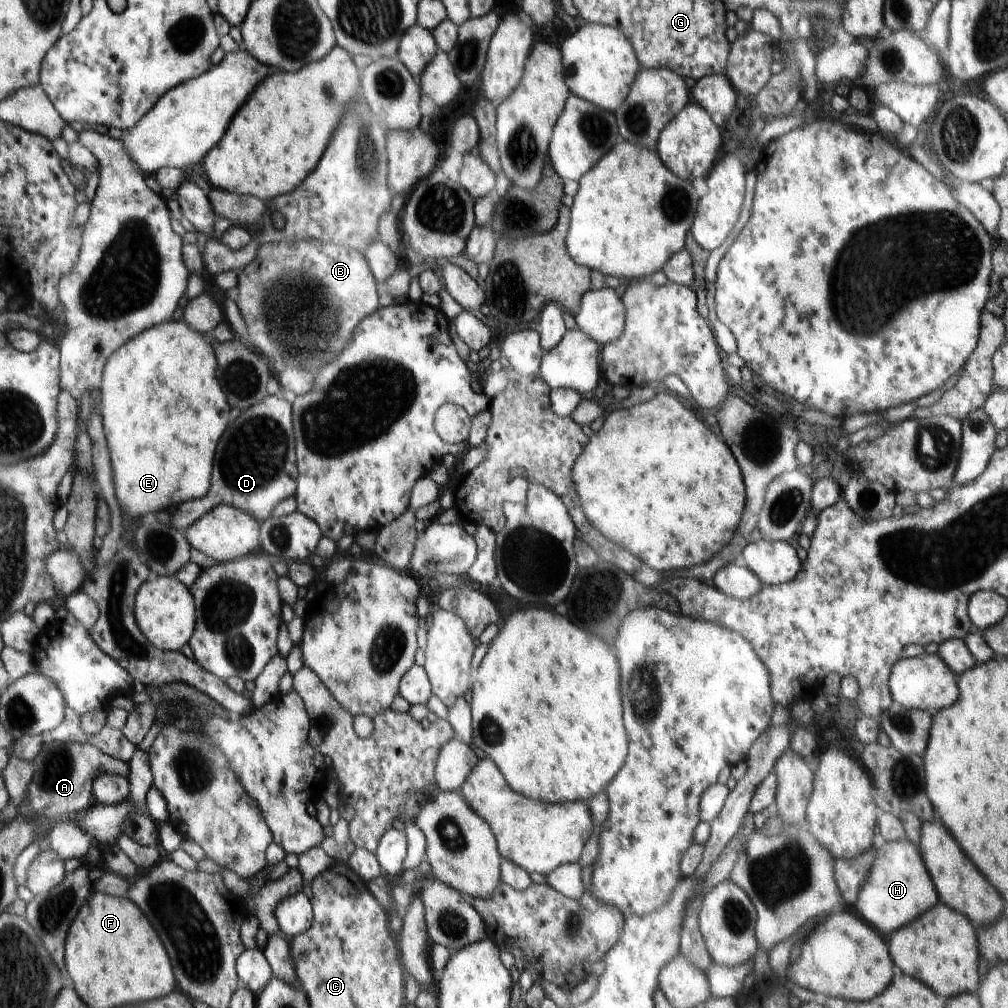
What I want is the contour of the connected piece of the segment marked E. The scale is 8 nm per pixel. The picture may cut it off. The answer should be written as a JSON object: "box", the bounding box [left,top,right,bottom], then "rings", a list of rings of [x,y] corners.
{"box":[100,320,230,516],"rings":[[[186,320],[168,322],[168,324],[162,324],[162,326],[156,326],[152,328],[150,332],[142,332],[138,334],[136,338],[132,338],[126,346],[122,346],[122,350],[114,352],[114,358],[110,358],[105,365],[106,368],[106,380],[102,380],[102,400],[100,400],[100,414],[104,418],[104,434],[106,434],[106,440],[108,440],[108,452],[110,452],[110,462],[112,462],[112,478],[114,478],[114,490],[116,490],[116,498],[118,498],[118,504],[122,508],[126,508],[126,514],[130,516],[144,516],[144,514],[150,514],[150,512],[158,512],[161,509],[166,510],[166,506],[170,504],[183,504],[190,500],[202,499],[202,496],[206,495],[206,492],[210,489],[211,473],[212,473],[212,460],[214,460],[214,452],[216,452],[216,444],[224,432],[224,428],[228,426],[228,416],[230,416],[230,406],[214,378],[214,368],[216,368],[216,362],[214,362],[214,354],[212,354],[212,348],[210,344],[204,340],[202,334],[190,330],[186,326]]]}

